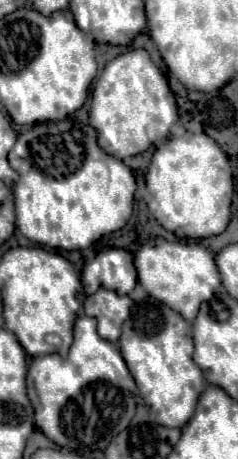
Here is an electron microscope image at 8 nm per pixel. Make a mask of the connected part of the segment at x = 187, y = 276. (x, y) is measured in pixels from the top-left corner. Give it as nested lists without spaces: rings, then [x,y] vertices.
[[[155,237],[135,253],[135,267],[141,287],[153,299],[159,299],[173,311],[179,311],[179,315],[183,315],[187,321],[195,319],[199,305],[211,299],[221,285],[219,269],[215,267],[215,255],[197,243],[171,243],[167,239]]]

